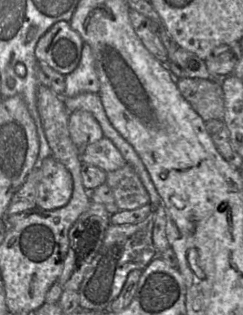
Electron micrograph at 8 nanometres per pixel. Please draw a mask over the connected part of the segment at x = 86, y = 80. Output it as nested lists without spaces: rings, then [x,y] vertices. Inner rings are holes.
[[[84,43],[77,68],[65,76],[64,96],[71,98],[81,93],[99,93],[100,83],[91,47]]]

